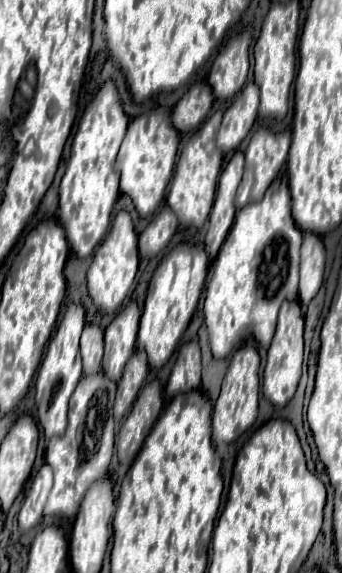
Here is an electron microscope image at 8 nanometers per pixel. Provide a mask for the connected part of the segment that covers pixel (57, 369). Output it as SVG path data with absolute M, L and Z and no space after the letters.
M71 303L57 327L57 333L51 337L43 363L39 367L37 383L35 383L35 403L39 411L39 421L45 429L45 437L55 437L55 435L65 433L69 397L73 395L83 375L83 365L81 365L81 355L79 355L79 337L81 337L83 327L85 327L85 311L83 307Z

